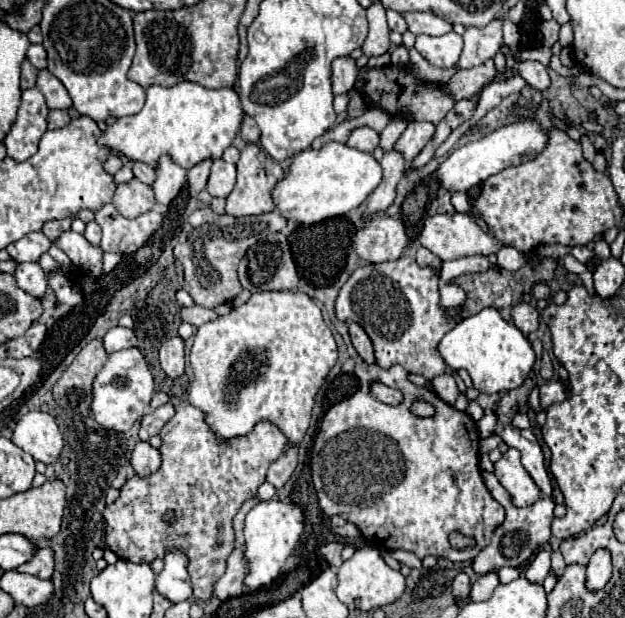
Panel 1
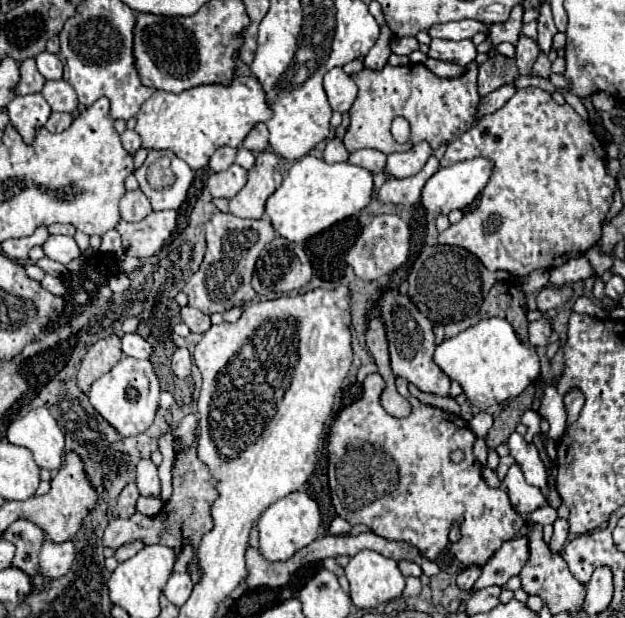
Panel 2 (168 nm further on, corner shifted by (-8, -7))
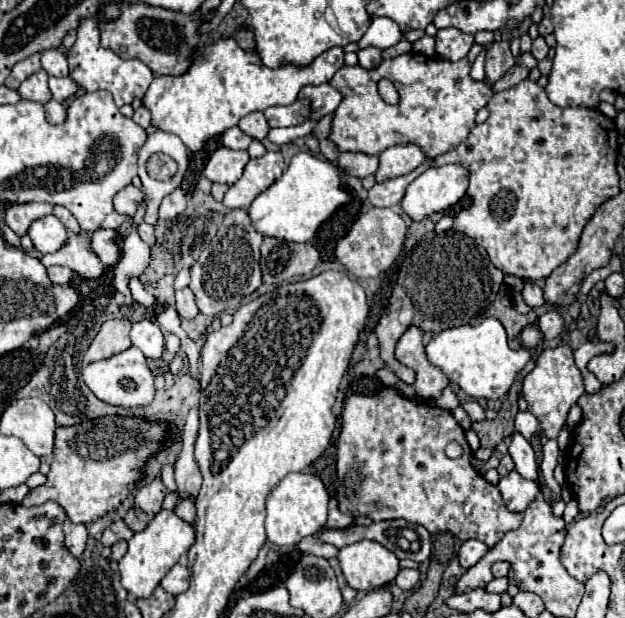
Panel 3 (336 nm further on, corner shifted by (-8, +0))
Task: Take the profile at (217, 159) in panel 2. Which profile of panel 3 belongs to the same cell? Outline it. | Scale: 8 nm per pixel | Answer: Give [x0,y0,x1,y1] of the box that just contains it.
[221,126,253,150]

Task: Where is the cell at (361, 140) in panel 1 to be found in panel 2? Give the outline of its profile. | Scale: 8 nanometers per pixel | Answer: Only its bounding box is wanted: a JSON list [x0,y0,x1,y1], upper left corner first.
[349,149,387,175]

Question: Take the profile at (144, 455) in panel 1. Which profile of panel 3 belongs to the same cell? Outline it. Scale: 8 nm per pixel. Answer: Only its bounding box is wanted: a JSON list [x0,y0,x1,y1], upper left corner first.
[135,478,167,516]

